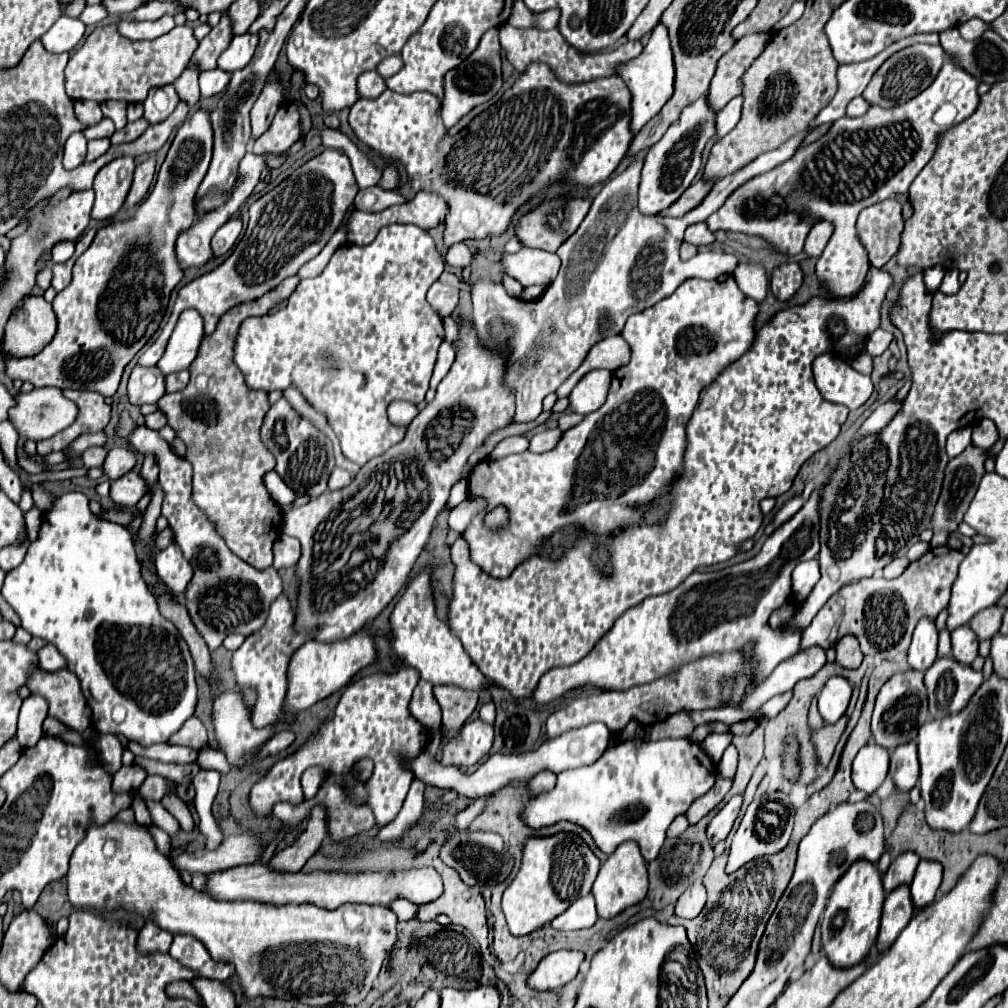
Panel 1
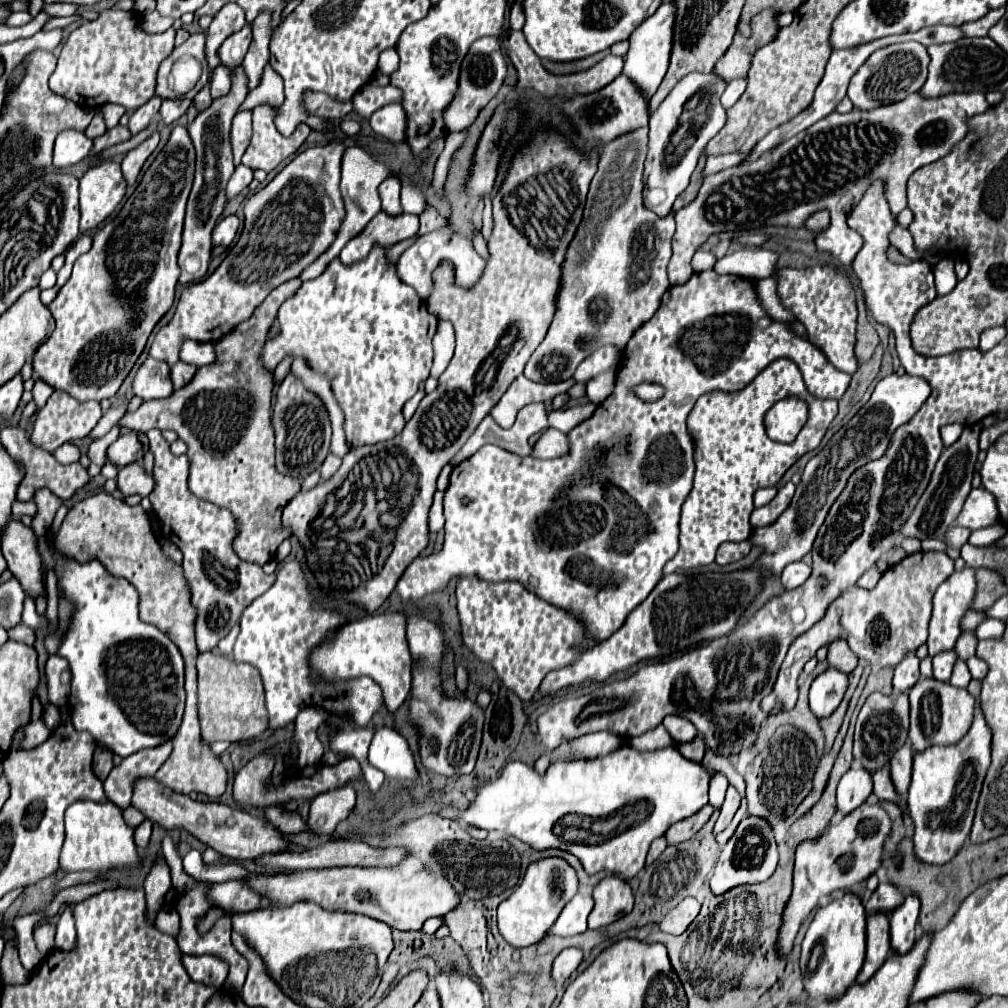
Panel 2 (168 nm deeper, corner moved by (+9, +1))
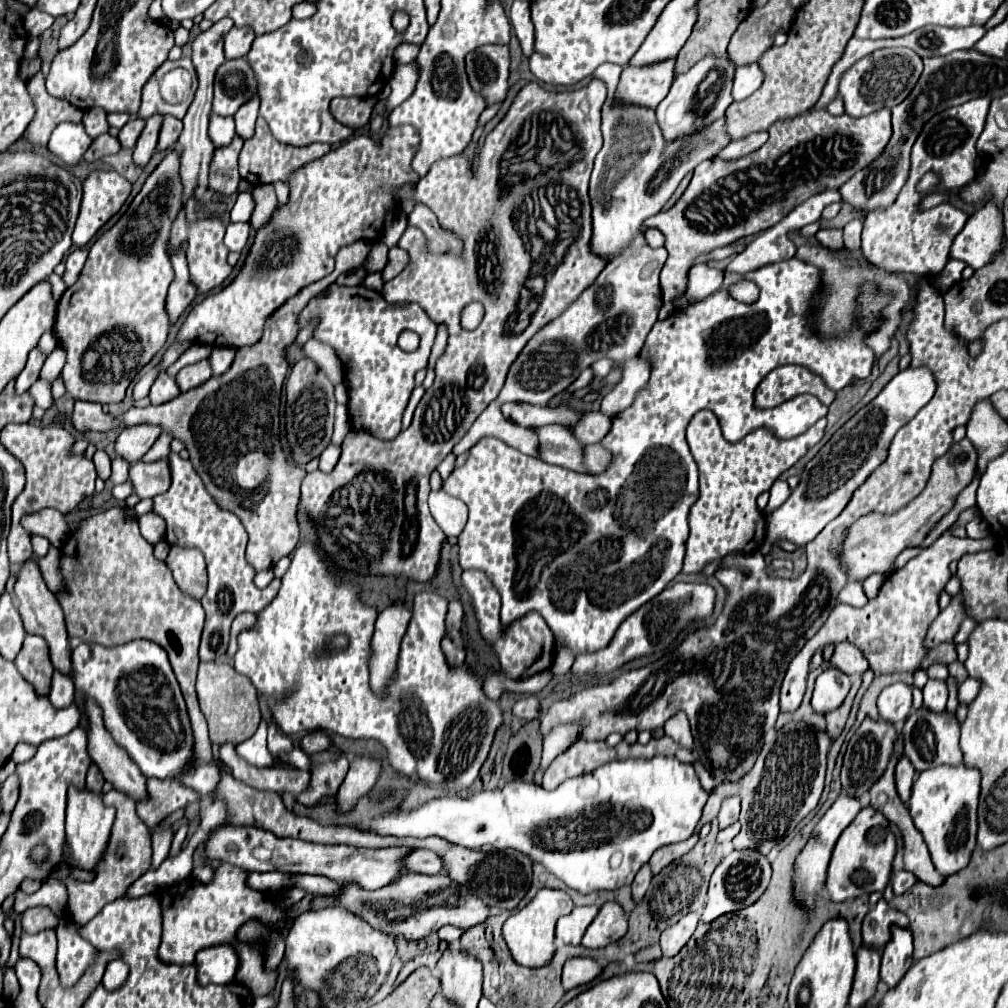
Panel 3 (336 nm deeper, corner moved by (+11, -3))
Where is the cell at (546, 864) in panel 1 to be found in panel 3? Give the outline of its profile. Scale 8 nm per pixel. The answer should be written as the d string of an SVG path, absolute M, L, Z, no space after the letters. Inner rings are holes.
M540 888L536 892L536 896L524 908L518 908L502 926L502 936L512 952L512 958L518 964L530 966L530 968L538 968L538 966L544 966L546 962L550 962L550 958L554 954L556 920L564 914L570 914L572 908L574 908L572 898L566 892L554 890L554 888Z

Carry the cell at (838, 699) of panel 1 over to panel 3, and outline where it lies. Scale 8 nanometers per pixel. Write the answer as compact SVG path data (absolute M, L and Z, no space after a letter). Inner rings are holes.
M830 666L816 678L816 686L812 694L814 712L828 714L830 710L838 708L844 702L848 690L850 690L850 676Z

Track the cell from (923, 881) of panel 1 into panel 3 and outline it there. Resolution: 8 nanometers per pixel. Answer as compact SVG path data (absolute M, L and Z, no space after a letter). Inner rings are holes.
M892 928L892 938L882 950L880 978L894 988L912 964L912 932L910 928Z

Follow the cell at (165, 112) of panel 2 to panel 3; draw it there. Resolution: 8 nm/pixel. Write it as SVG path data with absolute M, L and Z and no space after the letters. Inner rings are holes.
M164 116L162 128L160 128L160 140L158 140L158 150L168 150L176 144L178 136L182 132L182 120L174 118L174 116Z

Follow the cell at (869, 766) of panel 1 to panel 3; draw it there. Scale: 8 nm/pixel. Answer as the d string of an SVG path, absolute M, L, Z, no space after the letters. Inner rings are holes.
M840 794L836 798L836 802L830 806L830 810L822 816L822 820L818 822L818 826L814 828L806 848L802 850L802 854L798 856L798 868L796 868L796 878L794 878L794 896L806 904L808 908L812 908L814 904L814 896L820 888L820 884L824 884L826 880L826 866L828 866L828 860L830 860L830 854L832 854L832 848L838 840L838 836L842 834L842 830L852 822L852 818L862 810L860 806L860 798L850 798L850 794Z

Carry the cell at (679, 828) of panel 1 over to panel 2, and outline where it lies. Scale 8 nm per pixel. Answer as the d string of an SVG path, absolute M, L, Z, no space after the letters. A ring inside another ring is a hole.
M664 836L662 838L656 838L652 844L650 844L650 850L648 850L648 856L646 856L646 866L650 866L652 862L658 860L658 856L666 850L666 842L664 842Z

